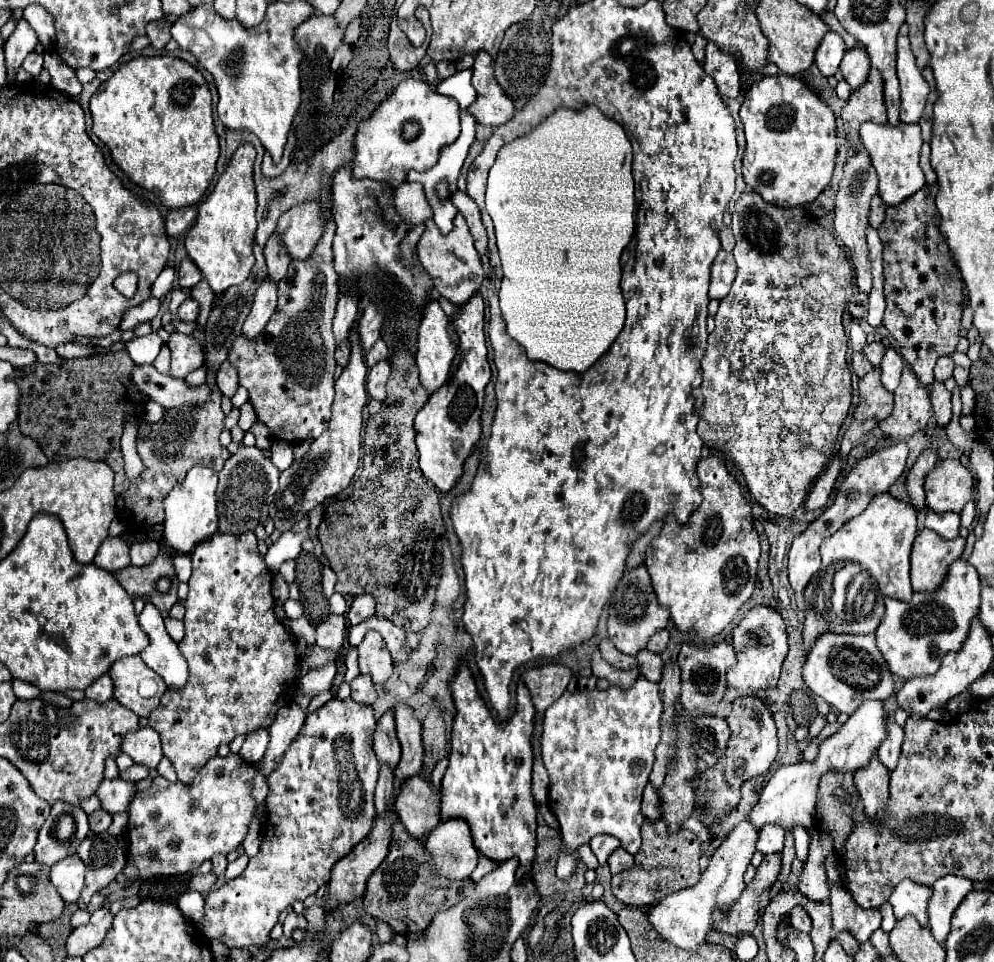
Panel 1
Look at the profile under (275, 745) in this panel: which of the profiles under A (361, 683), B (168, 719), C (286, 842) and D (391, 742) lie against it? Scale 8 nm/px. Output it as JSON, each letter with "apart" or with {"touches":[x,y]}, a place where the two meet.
{"A":"apart","B":{"touches":[277,713]},"C":{"touches":[289,745]},"D":"apart"}

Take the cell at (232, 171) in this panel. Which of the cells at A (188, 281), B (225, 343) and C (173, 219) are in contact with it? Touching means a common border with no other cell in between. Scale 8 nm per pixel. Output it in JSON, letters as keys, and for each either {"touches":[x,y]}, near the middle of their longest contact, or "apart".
{"A":{"touches":[196,265]},"B":{"touches":[247,275]},"C":{"touches":[195,217]}}

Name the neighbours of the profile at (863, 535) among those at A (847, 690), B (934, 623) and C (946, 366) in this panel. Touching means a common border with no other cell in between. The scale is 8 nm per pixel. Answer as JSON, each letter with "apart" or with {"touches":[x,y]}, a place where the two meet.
{"A":{"touches":[840,633]},"B":{"touches":[884,607]},"C":"apart"}

